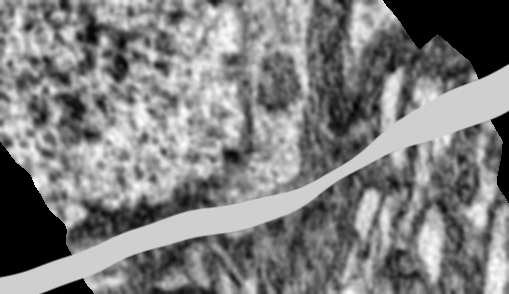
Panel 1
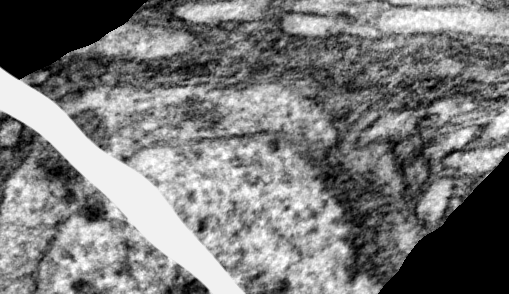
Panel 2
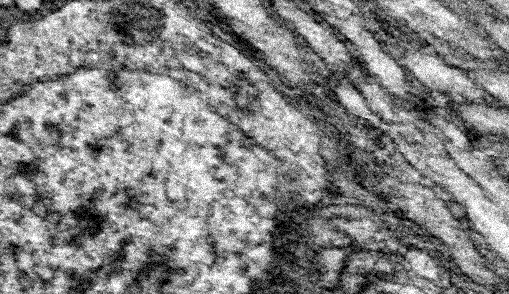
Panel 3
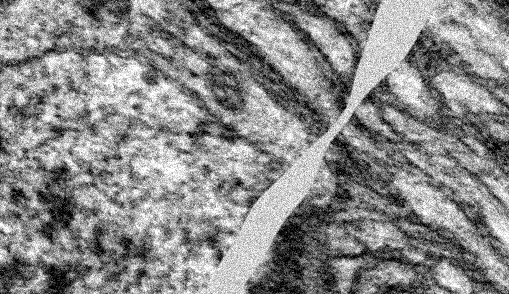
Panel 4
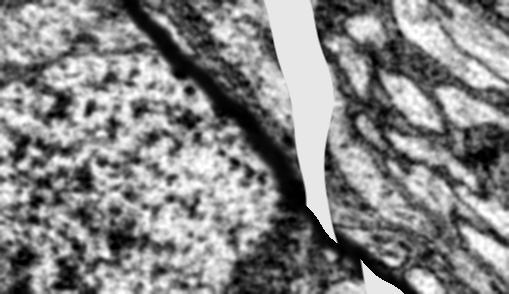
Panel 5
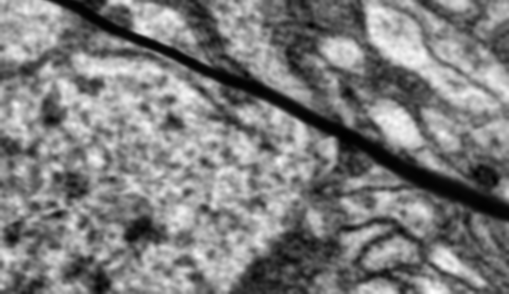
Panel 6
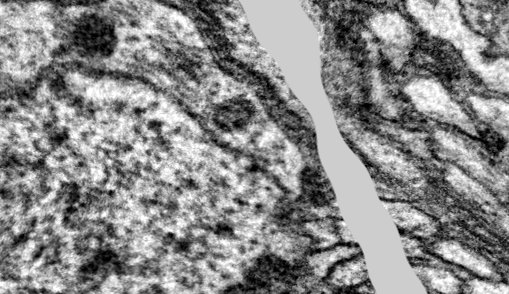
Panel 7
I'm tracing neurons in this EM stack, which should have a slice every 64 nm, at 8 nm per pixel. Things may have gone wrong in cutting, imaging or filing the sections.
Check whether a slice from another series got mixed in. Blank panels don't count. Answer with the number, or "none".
none

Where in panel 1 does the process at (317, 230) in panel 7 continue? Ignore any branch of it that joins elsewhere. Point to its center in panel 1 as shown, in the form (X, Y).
(192, 258)

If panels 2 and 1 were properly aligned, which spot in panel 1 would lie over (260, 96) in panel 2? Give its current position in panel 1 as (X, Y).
(291, 159)

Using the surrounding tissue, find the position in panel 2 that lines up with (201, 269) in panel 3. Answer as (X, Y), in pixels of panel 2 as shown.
(296, 269)

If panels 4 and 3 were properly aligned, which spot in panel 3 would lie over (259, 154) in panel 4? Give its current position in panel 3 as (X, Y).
(278, 163)

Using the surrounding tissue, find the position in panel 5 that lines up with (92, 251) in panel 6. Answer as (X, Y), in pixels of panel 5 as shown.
(76, 260)

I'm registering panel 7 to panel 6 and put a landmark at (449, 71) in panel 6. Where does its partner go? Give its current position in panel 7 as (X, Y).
(482, 41)

